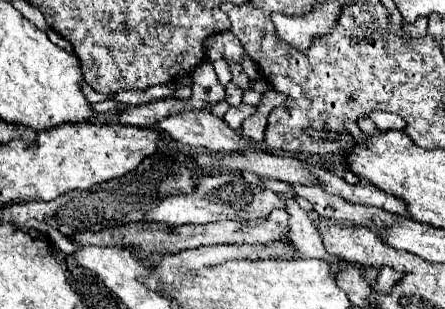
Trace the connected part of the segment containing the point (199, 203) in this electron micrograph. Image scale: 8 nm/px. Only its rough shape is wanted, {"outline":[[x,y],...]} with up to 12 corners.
{"outline":[[240,173],[198,179],[146,219],[166,225],[248,221],[286,203]]}

